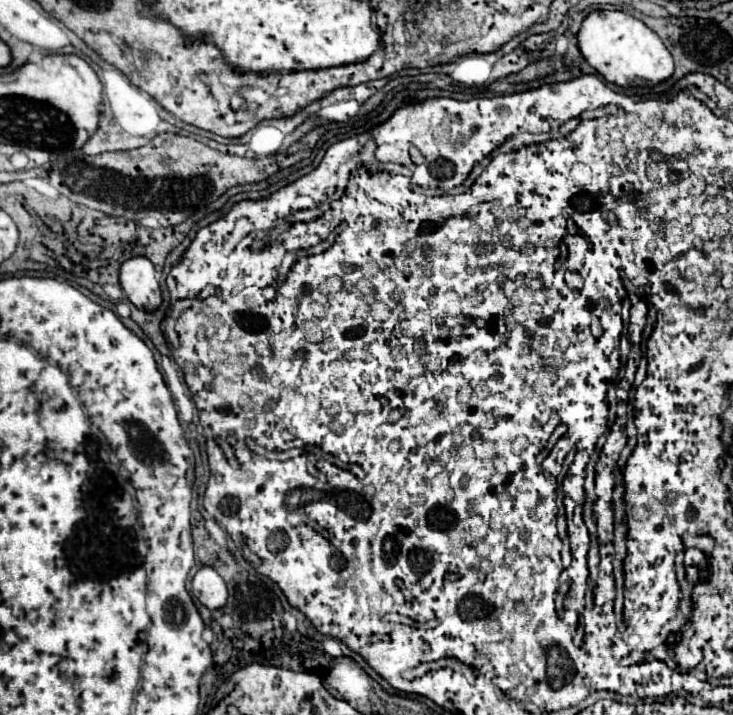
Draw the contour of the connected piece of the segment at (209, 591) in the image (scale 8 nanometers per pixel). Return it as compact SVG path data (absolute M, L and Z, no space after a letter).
M202 567L194 575L192 593L208 609L222 609L226 605L226 601L228 601L226 581L212 567Z

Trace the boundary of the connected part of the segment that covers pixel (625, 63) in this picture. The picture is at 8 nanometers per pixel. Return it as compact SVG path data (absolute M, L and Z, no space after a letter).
M624 11L590 13L578 31L578 45L588 65L594 67L608 83L618 87L646 87L648 83L656 85L670 79L674 73L674 61L662 39L640 19Z

